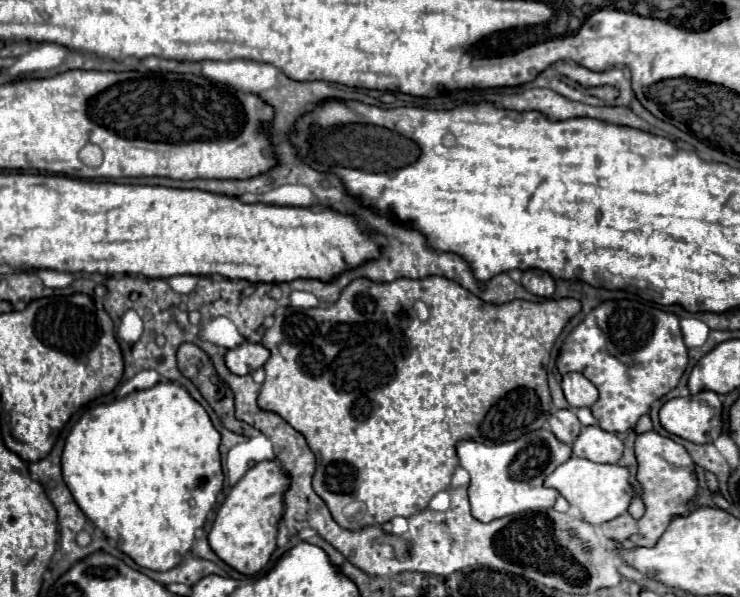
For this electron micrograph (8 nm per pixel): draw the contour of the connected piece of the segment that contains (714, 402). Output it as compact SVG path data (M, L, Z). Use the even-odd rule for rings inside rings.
M704 390L692 398L674 398L660 408L660 422L670 432L694 444L714 442L722 434L722 400Z

